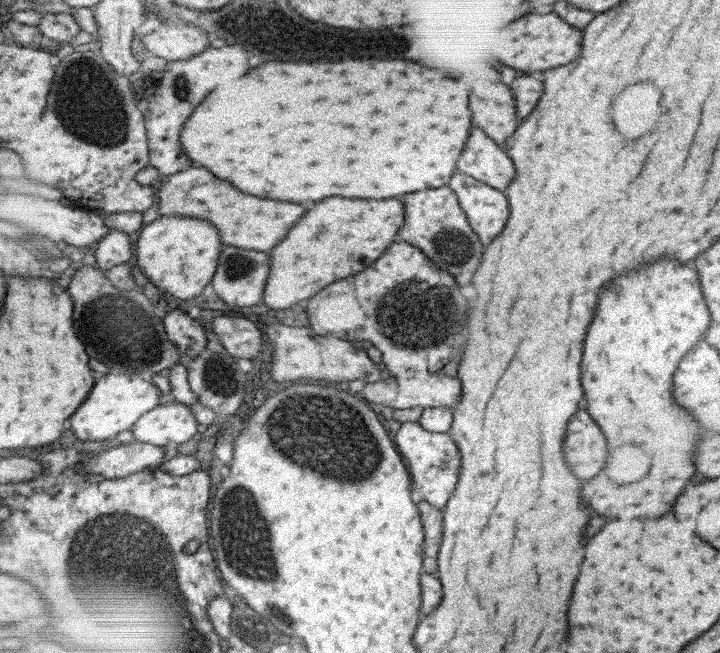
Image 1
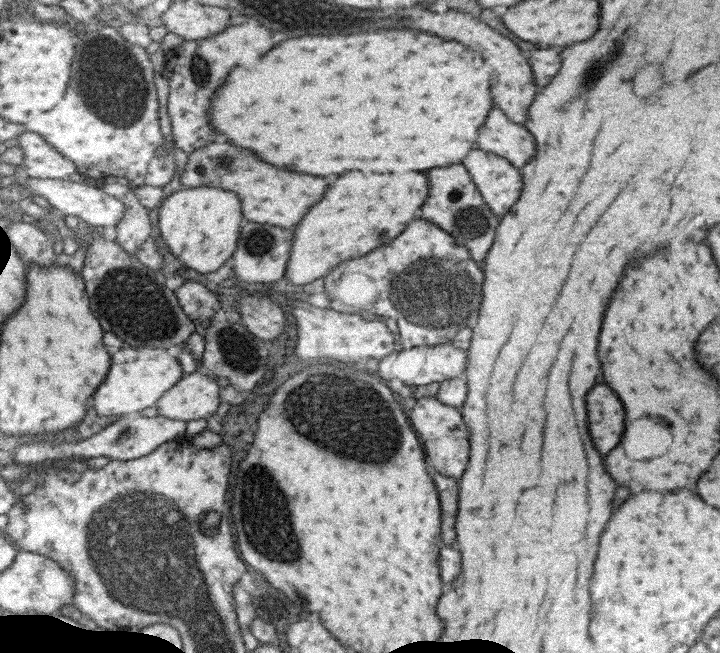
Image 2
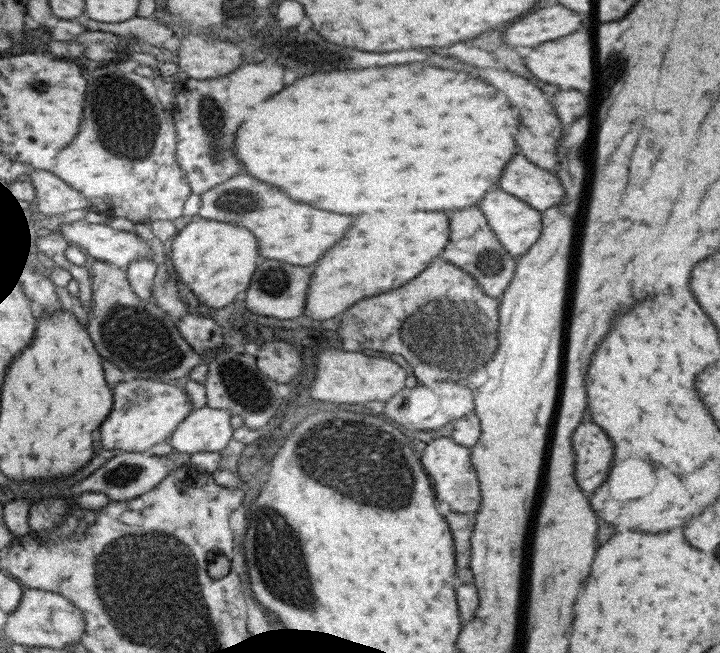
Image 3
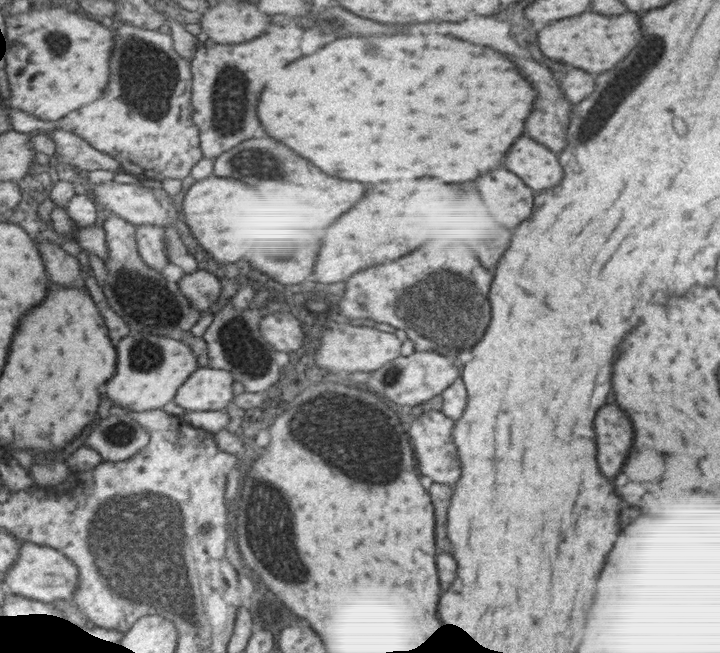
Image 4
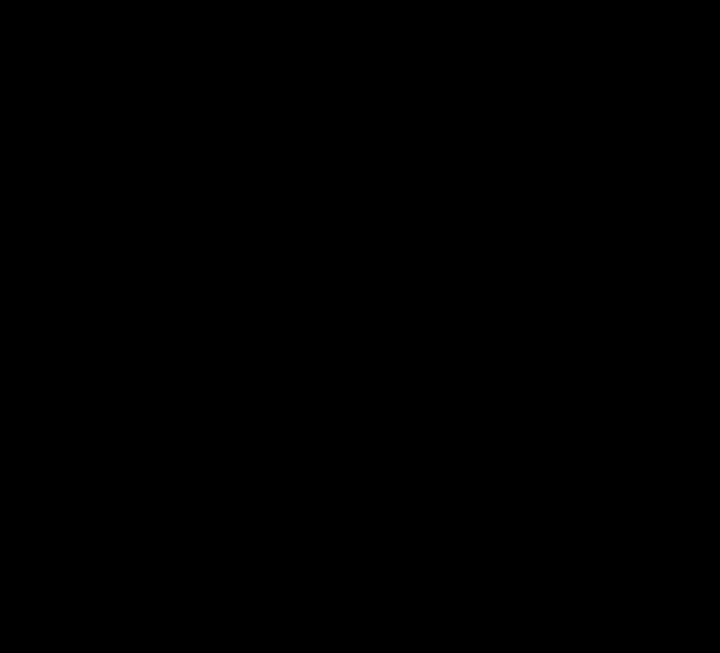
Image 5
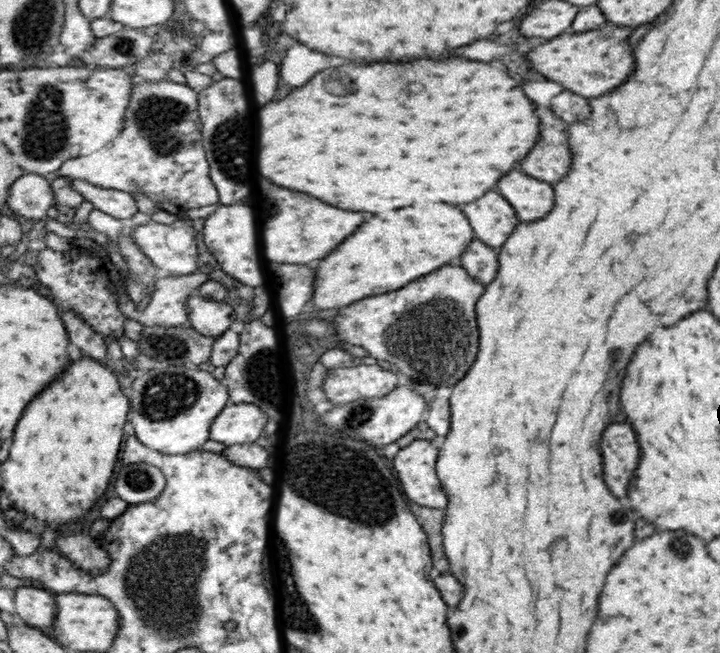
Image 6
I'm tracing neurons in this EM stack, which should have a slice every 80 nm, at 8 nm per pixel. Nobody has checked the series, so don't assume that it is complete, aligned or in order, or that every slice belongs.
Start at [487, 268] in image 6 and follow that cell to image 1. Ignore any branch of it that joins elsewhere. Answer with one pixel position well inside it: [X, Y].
[433, 222]

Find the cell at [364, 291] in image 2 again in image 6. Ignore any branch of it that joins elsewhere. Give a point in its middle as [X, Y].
[428, 328]

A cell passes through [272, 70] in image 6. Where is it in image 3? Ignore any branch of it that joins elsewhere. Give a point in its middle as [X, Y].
[206, 112]

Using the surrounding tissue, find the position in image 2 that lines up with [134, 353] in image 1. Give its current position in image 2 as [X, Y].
[148, 330]

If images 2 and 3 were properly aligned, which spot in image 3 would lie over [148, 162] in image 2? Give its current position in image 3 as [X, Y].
[152, 198]

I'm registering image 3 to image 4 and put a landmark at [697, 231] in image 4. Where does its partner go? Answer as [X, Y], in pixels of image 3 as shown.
[668, 243]

